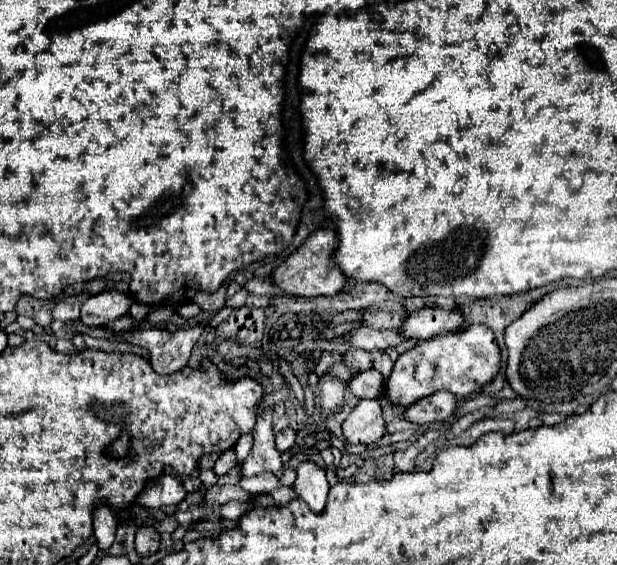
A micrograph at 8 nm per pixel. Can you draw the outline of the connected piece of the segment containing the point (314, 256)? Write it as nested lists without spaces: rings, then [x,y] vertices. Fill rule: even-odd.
[[[317,230],[307,236],[303,246],[295,250],[281,266],[277,266],[271,274],[271,280],[277,288],[281,288],[285,294],[291,296],[305,296],[305,298],[315,298],[315,296],[333,296],[341,292],[345,286],[345,276],[341,270],[331,262],[331,252],[337,246],[335,232],[331,230]]]

